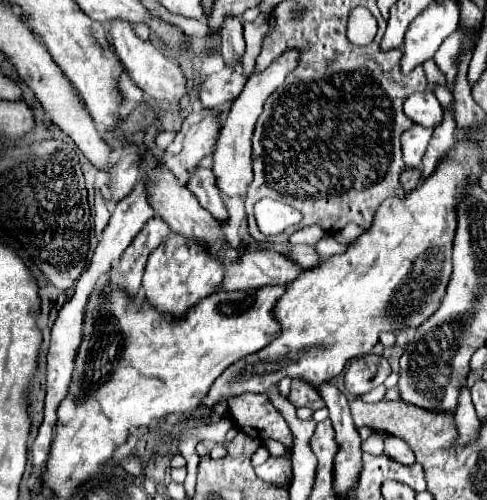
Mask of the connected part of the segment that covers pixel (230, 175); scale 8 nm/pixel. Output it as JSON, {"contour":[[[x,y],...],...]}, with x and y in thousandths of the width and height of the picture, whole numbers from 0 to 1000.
{"contour":[[[593,100],[585,108],[577,108],[544,144],[524,148],[507,160],[499,184],[491,188],[491,196],[478,200],[470,228],[458,240],[454,264],[446,272],[441,284],[441,308],[437,308],[437,344],[446,356],[446,376],[462,396],[503,396],[507,392],[507,376],[511,364],[520,364],[520,340],[515,340],[515,272],[520,272],[520,256],[524,244],[540,220],[540,208],[548,200],[552,188],[561,188],[561,180],[569,172],[577,172],[577,164],[585,160],[585,152],[593,148],[593,140],[602,140],[602,132],[610,132],[610,100]]]}

